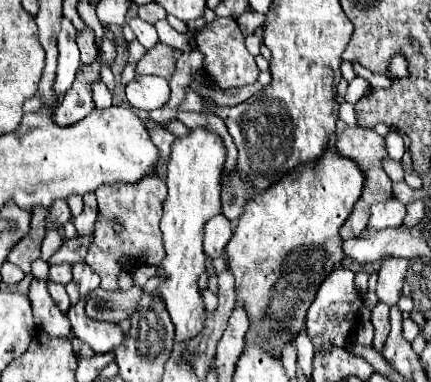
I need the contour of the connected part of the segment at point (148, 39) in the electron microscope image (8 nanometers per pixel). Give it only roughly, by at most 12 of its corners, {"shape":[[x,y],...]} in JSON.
{"shape":[[131,18],[129,26],[135,32],[137,40],[151,48],[157,42],[155,26]]}

